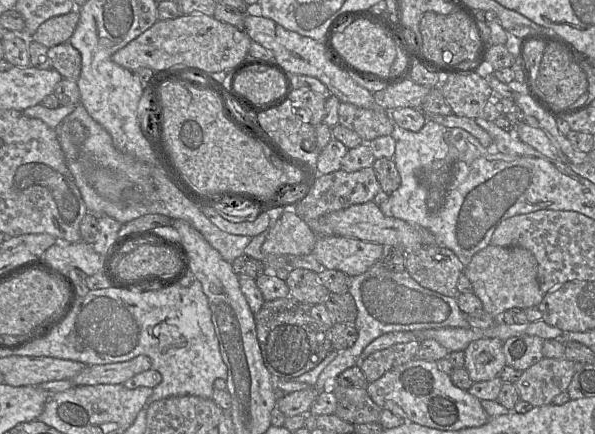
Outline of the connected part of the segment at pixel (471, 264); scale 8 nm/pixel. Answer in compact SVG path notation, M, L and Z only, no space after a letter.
M489 244L465 261L463 273L470 280L473 293L481 300L483 310L494 318L500 318L511 308L537 307L545 295L537 279L537 260L531 251L522 247Z

